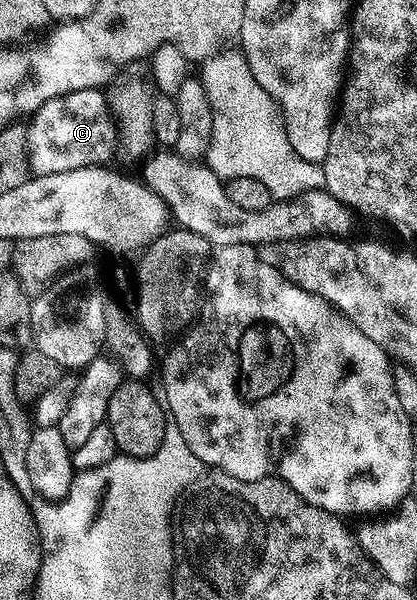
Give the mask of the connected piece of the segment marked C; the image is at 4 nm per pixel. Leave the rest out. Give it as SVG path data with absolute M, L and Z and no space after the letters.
M81 89L73 93L65 93L61 97L53 97L53 101L45 101L41 109L30 116L27 129L27 165L31 175L48 175L49 173L69 173L69 169L97 167L110 164L111 154L117 151L117 132L115 120L111 117L111 107L107 96L99 89Z

